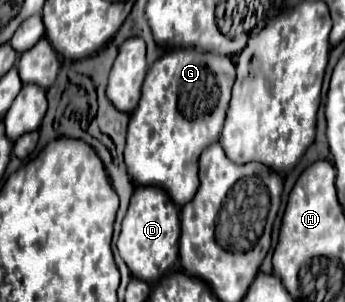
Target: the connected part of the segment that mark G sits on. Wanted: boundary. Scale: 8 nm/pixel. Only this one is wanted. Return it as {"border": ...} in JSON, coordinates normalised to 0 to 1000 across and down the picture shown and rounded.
{"border":[[[559,156],[490,169],[455,195],[420,255],[409,334],[374,401],[362,546],[380,593],[403,613],[467,619],[519,685],[559,659],[577,619],[577,513],[635,460],[681,262],[684,225],[670,189]]]}

